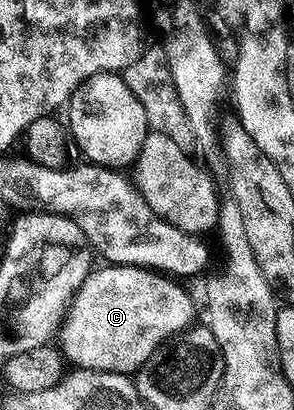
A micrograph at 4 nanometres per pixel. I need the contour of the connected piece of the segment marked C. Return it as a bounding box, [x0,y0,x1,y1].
[57,264,195,374]

